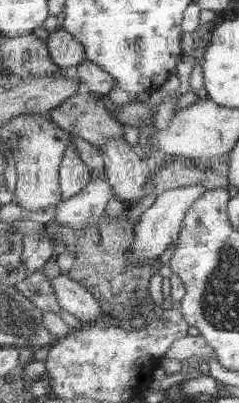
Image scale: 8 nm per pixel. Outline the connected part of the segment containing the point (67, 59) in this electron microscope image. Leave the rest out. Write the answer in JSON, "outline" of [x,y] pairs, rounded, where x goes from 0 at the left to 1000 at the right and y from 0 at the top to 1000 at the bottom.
{"outline":[[[264,69],[209,82],[197,109],[218,151],[259,174],[305,176],[368,149],[351,109]]]}

